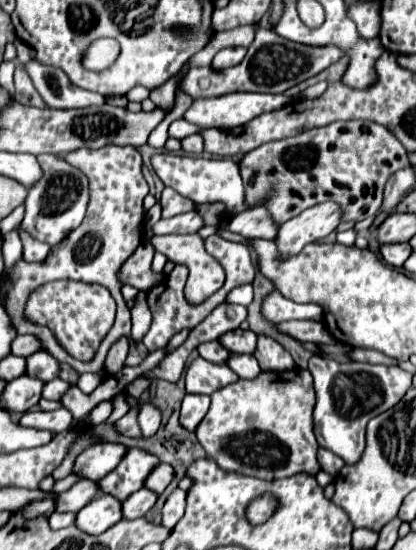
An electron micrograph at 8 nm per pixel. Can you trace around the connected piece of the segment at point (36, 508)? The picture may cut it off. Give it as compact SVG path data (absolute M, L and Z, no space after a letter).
M36 499L34 503L30 503L24 511L26 517L34 517L34 515L42 515L42 513L52 513L56 511L56 503L54 499Z

